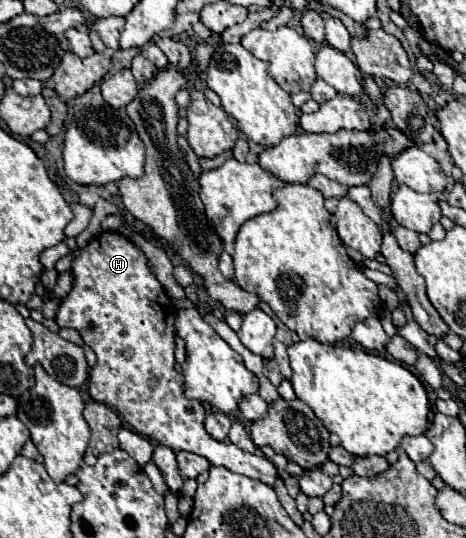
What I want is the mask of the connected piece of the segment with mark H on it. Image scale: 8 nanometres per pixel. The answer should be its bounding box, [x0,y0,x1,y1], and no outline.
[56,230,276,486]

